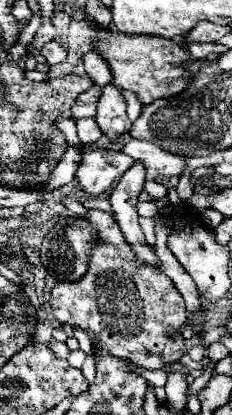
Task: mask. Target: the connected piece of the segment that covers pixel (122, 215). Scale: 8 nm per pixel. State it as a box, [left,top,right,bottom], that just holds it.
[111,162,159,268]

